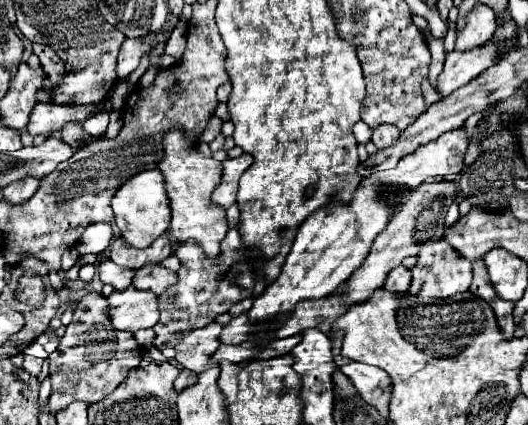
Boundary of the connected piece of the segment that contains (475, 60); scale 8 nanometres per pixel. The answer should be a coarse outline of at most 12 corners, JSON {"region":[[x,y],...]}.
{"region":[[501,46],[449,52],[437,78],[445,98],[495,64]]}

